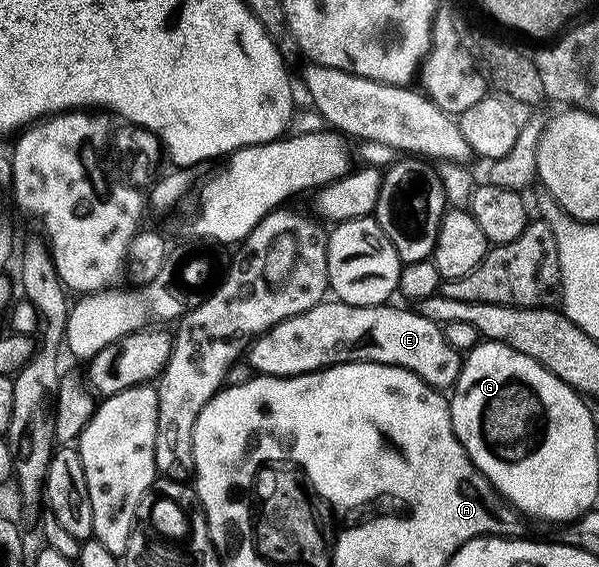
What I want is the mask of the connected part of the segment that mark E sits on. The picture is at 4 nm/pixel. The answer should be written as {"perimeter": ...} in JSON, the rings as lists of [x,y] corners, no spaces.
{"perimeter":[[[340,300],[323,301],[315,308],[311,308],[311,312],[303,312],[271,328],[262,338],[257,338],[251,343],[252,354],[252,373],[257,376],[298,378],[304,374],[329,370],[332,366],[350,366],[353,362],[366,362],[415,372],[415,376],[419,376],[430,388],[442,392],[452,391],[456,386],[463,365],[463,355],[455,348],[451,348],[444,329],[436,322],[427,320],[422,314],[417,313],[416,309],[396,310],[393,304],[352,306]]]}

